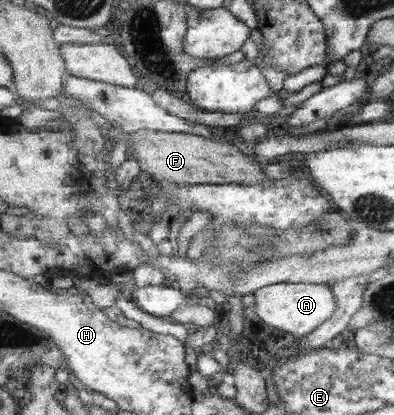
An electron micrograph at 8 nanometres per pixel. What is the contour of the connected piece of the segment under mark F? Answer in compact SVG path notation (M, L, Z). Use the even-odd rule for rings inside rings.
M142 129L135 132L128 141L129 152L139 163L140 169L149 174L154 181L158 183L175 182L184 185L204 185L212 183L248 183L255 185L263 183L270 179L263 168L261 168L260 159L256 156L246 156L238 149L238 144L226 140L214 141L204 136L192 133L170 133L160 132L148 129Z

